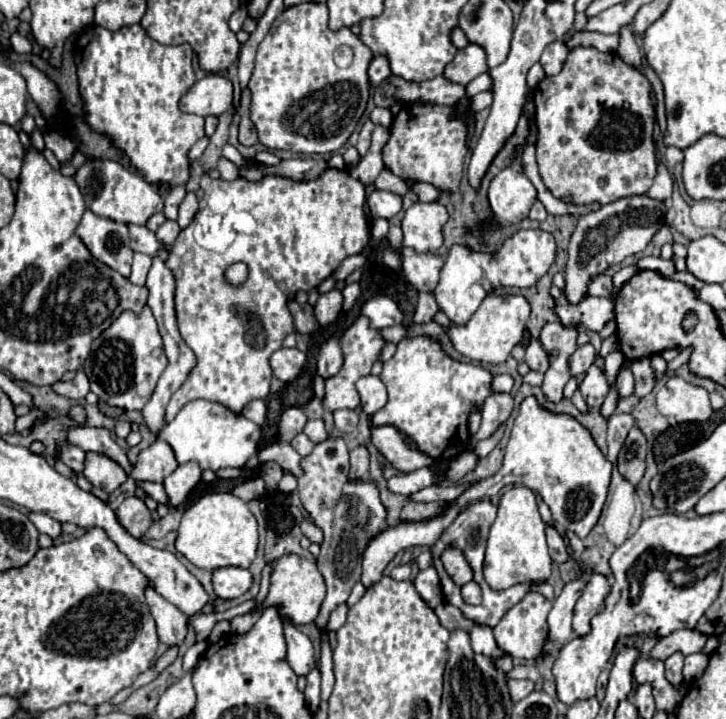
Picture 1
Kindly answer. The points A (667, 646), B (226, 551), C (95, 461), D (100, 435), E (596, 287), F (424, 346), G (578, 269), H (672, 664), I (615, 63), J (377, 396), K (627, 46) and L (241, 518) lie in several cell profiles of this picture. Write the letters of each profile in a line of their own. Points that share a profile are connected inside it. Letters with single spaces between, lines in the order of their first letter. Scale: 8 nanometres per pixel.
A
B L
C
D
E
F
G
H
I
J
K

